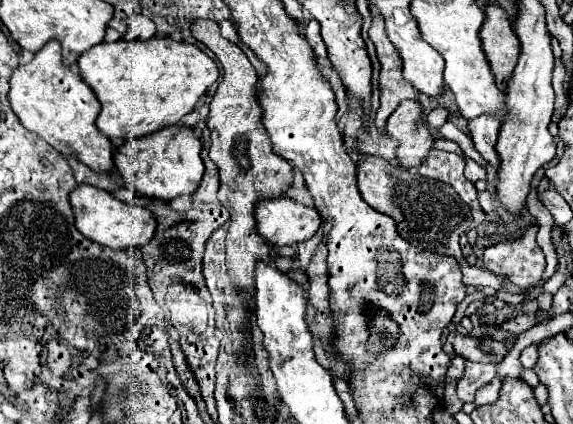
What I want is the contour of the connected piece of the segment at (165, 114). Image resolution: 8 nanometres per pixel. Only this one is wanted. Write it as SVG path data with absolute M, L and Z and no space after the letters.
M153 36L149 40L117 40L117 42L101 42L91 50L83 52L79 58L79 74L83 82L95 92L101 102L101 114L97 118L97 128L105 132L107 138L139 138L161 130L165 126L177 124L185 114L189 114L197 100L209 90L209 86L217 80L219 68L217 64L201 52L195 44L177 42L169 36Z

